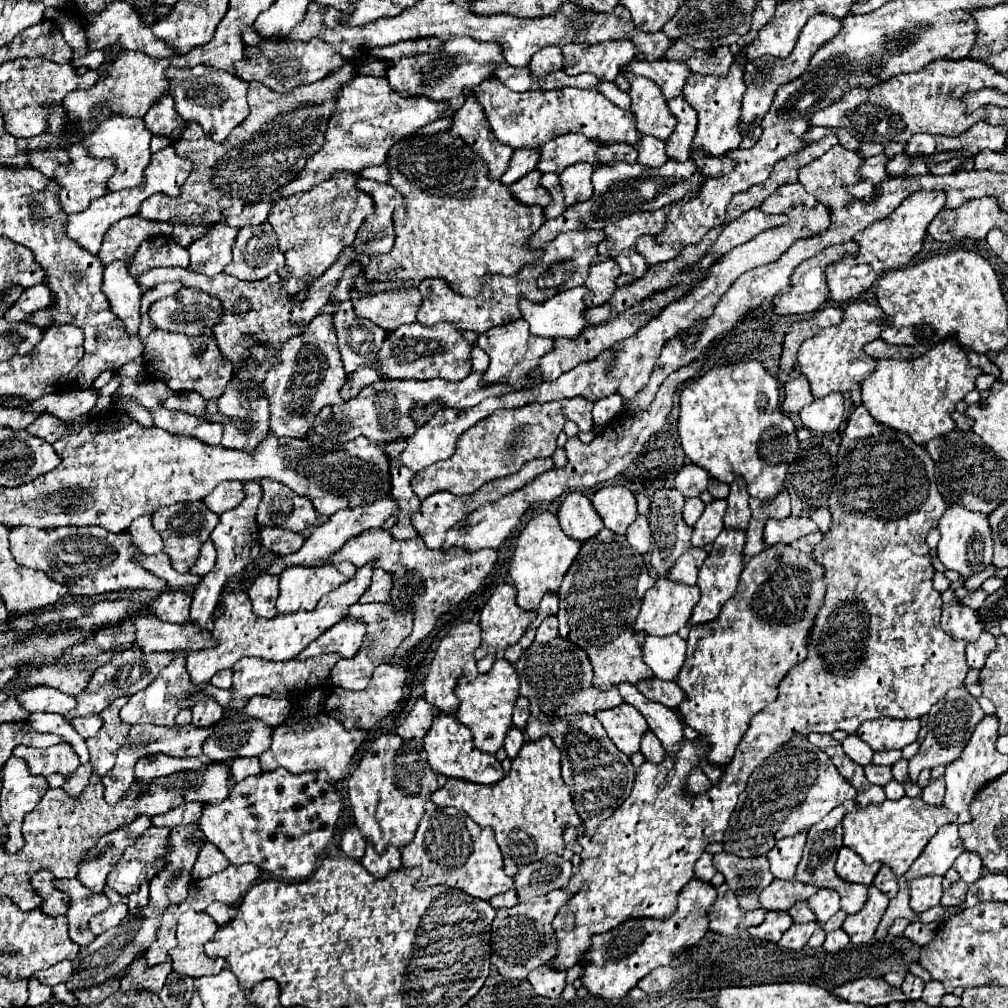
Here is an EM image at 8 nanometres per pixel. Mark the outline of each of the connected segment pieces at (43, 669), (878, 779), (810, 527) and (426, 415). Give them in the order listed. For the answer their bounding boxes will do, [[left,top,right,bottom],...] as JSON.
[[11,641,113,695],[865,765,891,785],[765,517,819,545],[411,401,443,427]]

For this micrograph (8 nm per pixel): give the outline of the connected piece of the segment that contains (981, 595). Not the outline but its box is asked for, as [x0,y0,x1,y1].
[959,589,987,609]

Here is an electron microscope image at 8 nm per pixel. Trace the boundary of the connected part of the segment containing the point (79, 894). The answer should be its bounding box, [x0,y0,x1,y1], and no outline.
[57,879,109,945]

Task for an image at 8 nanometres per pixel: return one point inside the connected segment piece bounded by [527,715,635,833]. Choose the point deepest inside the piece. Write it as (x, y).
(600, 777)

